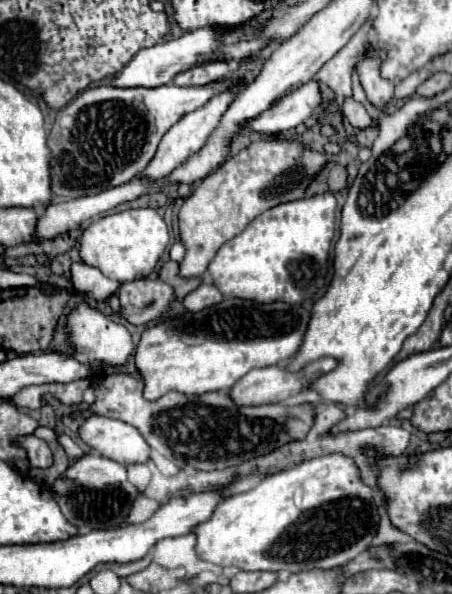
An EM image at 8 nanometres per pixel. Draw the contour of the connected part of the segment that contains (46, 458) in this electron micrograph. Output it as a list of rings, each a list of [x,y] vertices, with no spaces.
[[[24,436],[18,440],[20,446],[24,446],[28,450],[28,462],[34,468],[48,468],[52,464],[52,452],[46,446],[44,440],[36,438],[36,436]]]

